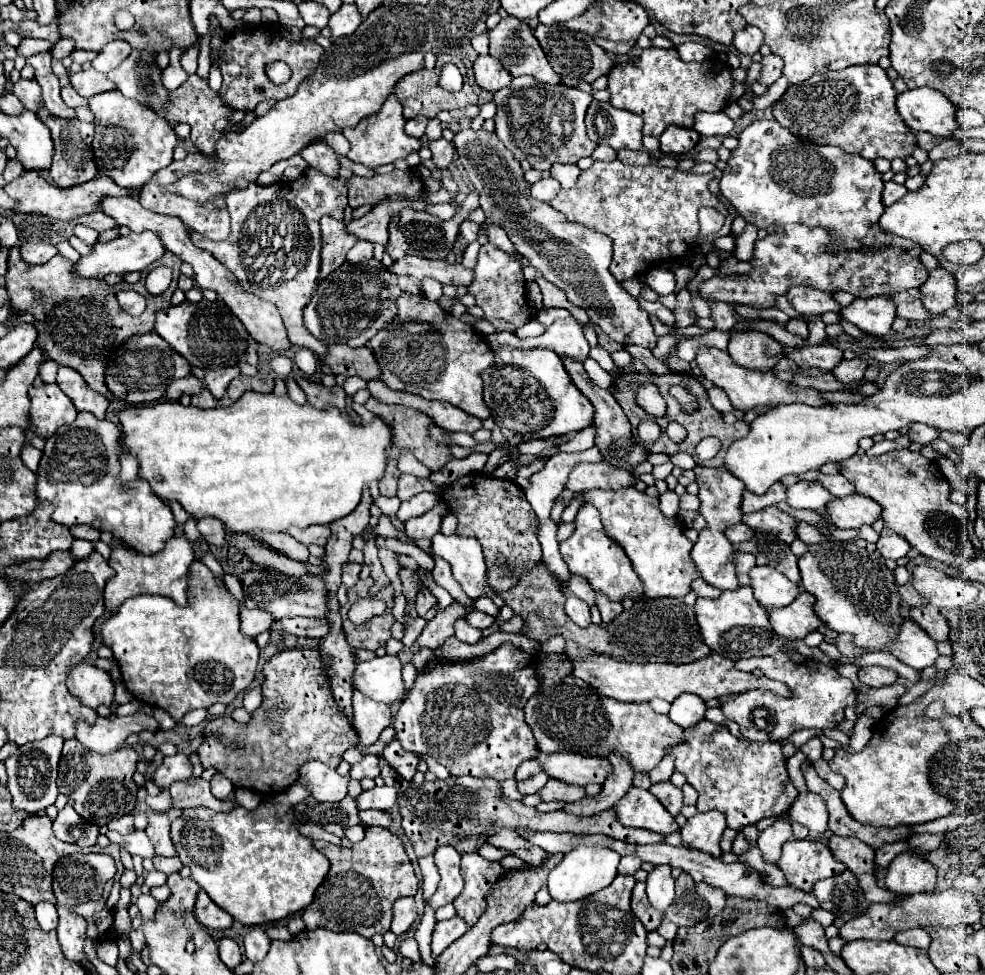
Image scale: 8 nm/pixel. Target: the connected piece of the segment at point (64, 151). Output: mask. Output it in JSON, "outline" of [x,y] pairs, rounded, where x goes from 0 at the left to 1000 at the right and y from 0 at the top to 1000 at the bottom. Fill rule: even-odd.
{"outline":[[[46,111],[40,113],[40,121],[48,127],[48,131],[54,137],[56,144],[56,158],[54,158],[54,168],[50,172],[50,181],[54,183],[54,187],[60,193],[70,193],[70,191],[78,191],[84,187],[90,187],[94,183],[98,183],[98,168],[94,164],[94,154],[92,154],[92,146],[94,146],[94,127],[86,127],[82,123],[64,123],[64,121],[50,121],[50,115]]]}

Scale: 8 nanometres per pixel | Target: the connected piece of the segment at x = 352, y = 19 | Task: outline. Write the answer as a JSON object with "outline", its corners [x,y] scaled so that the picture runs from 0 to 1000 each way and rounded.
{"outline":[[[348,4],[334,21],[336,29],[336,41],[342,41],[346,37],[356,37],[360,29],[366,25],[366,14],[360,4]]]}

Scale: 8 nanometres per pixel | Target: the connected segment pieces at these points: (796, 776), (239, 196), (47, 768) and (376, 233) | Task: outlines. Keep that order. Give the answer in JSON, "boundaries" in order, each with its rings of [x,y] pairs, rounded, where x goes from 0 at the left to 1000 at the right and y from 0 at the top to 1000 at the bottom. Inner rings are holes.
{"boundaries":[[[[809,769],[809,771],[799,779],[801,798],[803,798],[803,802],[807,804],[807,808],[809,808],[811,812],[817,812],[817,810],[819,810],[817,798],[815,798],[815,794],[813,794],[813,784],[817,784],[817,782],[819,782],[819,775],[817,775],[813,769]]],[[[314,172],[312,178],[297,187],[283,187],[275,191],[263,191],[257,187],[249,195],[239,193],[228,201],[228,209],[235,219],[235,242],[228,248],[216,248],[194,238],[196,250],[218,263],[232,279],[237,279],[251,299],[279,312],[289,330],[295,353],[318,359],[326,369],[332,363],[332,353],[308,336],[308,316],[322,295],[326,271],[324,226],[328,222],[348,226],[352,191],[346,185],[330,183],[326,176]]],[[[50,755],[25,765],[19,765],[13,775],[5,779],[7,786],[7,810],[13,816],[13,829],[15,831],[25,831],[31,835],[38,835],[52,827],[60,814],[58,810],[58,786],[62,777],[62,767],[64,767],[64,757],[60,755]]],[[[391,207],[391,209],[379,211],[379,215],[369,224],[350,228],[350,236],[362,242],[364,246],[373,246],[379,250],[393,250],[395,226],[411,211],[417,211],[421,215],[431,215],[427,207]]]]}

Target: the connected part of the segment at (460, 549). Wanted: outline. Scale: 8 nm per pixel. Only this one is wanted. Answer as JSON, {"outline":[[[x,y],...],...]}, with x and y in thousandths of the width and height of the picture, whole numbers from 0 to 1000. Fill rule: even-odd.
{"outline":[[[444,548],[440,550],[440,570],[448,570],[458,578],[462,595],[478,615],[496,611],[503,622],[511,622],[511,613],[494,599],[494,581],[490,574],[488,558],[482,552]]]}

